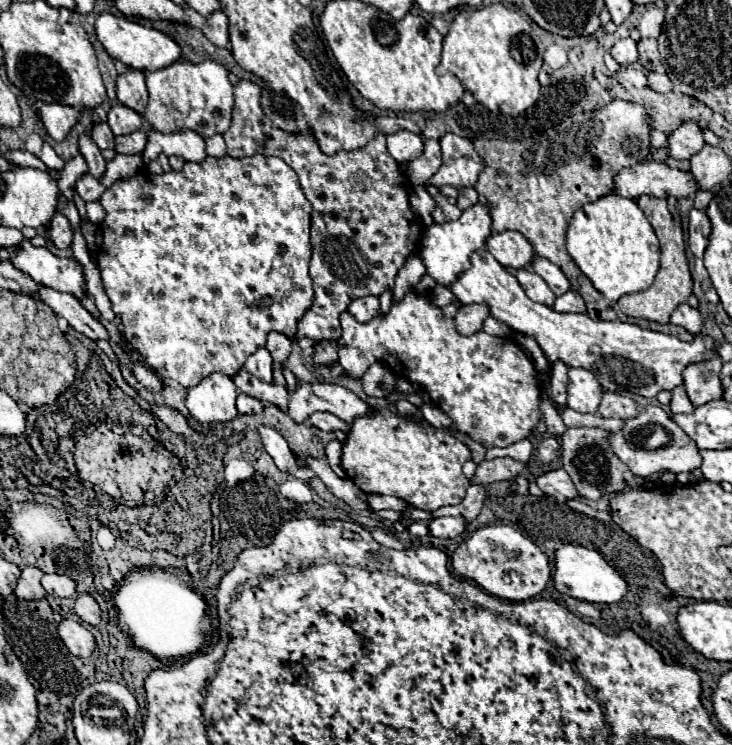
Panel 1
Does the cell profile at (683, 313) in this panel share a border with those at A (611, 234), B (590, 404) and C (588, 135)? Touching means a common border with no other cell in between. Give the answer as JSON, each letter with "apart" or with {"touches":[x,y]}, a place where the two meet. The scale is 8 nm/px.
{"A":"apart","B":"apart","C":{"touches":[682,327]}}

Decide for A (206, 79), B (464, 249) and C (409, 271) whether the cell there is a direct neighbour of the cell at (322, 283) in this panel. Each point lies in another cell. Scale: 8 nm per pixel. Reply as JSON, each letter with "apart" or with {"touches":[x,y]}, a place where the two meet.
{"A":{"touches":[231,110]},"B":{"touches":[420,239]},"C":{"touches":[401,266]}}

